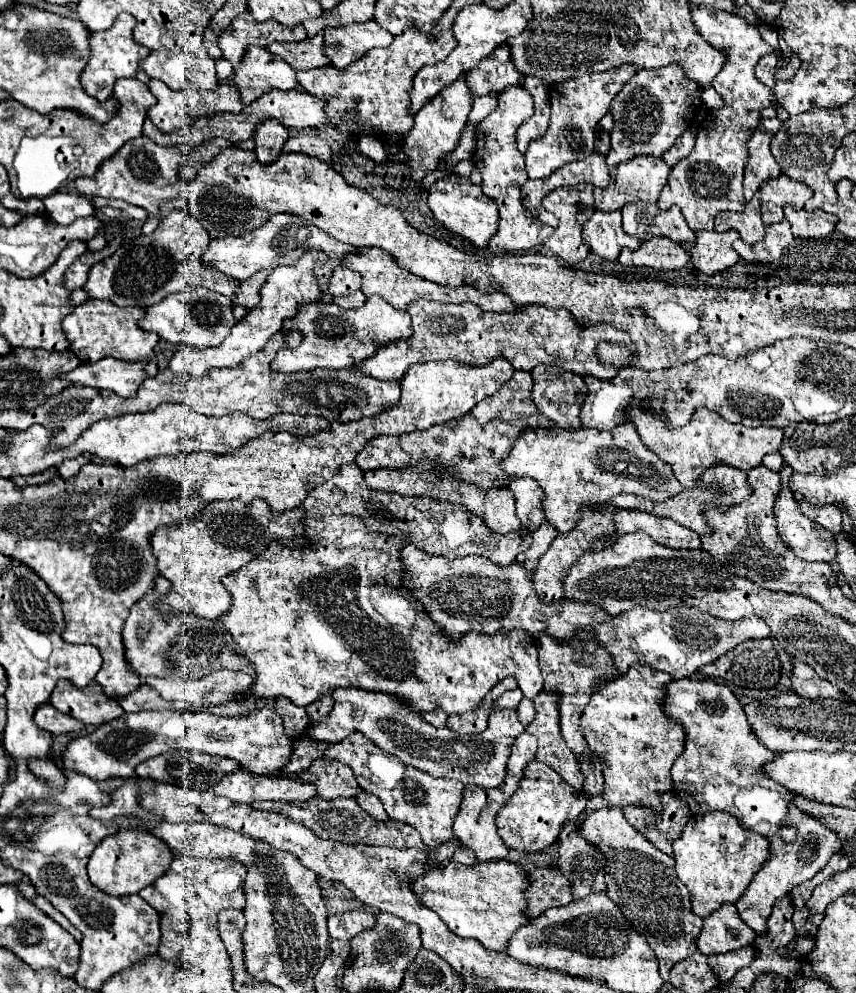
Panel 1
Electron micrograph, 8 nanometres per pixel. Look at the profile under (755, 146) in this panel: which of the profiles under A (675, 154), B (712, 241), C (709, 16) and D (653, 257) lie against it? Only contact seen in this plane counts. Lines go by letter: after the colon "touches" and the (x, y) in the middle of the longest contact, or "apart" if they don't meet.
A: apart
B: apart
C: touches (747, 161)
D: apart

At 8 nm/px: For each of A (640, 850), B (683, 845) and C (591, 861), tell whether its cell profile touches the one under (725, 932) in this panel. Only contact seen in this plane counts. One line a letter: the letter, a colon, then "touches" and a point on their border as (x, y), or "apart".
A: touches (699, 935)
B: touches (719, 908)
C: apart

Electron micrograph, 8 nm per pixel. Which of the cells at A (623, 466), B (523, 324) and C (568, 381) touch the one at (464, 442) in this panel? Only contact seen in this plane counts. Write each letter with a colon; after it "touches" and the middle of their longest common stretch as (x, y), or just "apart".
A: touches (511, 447)
B: touches (523, 370)
C: touches (533, 399)

